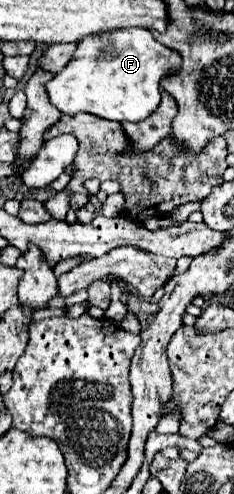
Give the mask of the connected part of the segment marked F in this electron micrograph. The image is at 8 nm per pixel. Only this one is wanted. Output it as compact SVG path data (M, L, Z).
M118 29L110 33L98 33L82 39L72 61L48 81L50 101L66 115L86 111L110 121L144 121L160 105L160 81L180 69L180 55L174 49L168 49L162 43L156 43L148 29Z

